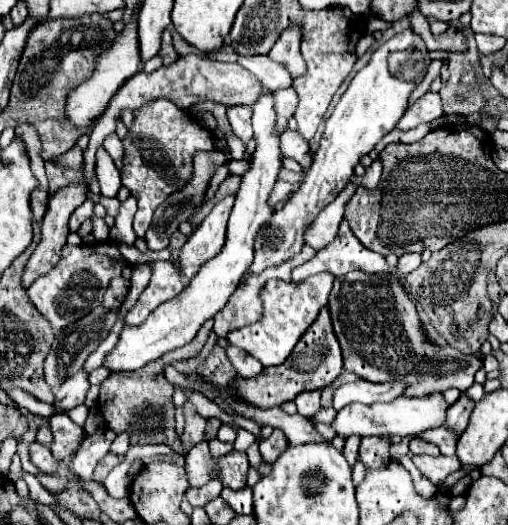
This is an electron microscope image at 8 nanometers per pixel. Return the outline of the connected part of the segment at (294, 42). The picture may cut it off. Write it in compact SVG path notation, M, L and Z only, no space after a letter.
M295 26L285 30L277 44L271 48L269 58L287 68L291 78L299 78L305 74L305 62L299 52L299 32Z

